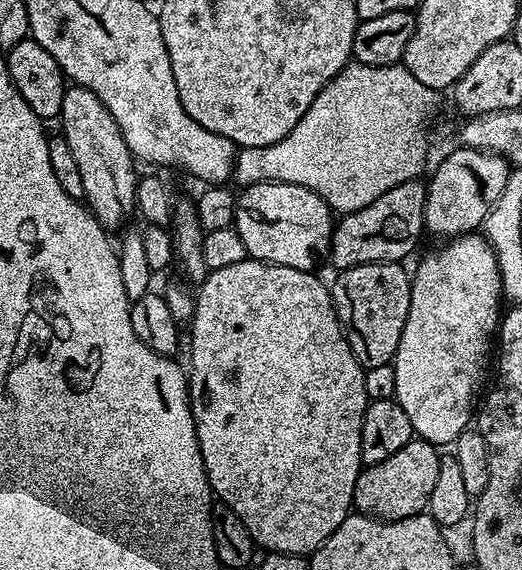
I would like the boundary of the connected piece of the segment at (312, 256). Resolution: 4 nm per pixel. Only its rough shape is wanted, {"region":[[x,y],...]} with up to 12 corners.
{"region":[[255,182],[233,228],[258,262],[310,271],[336,219],[317,192]]}

